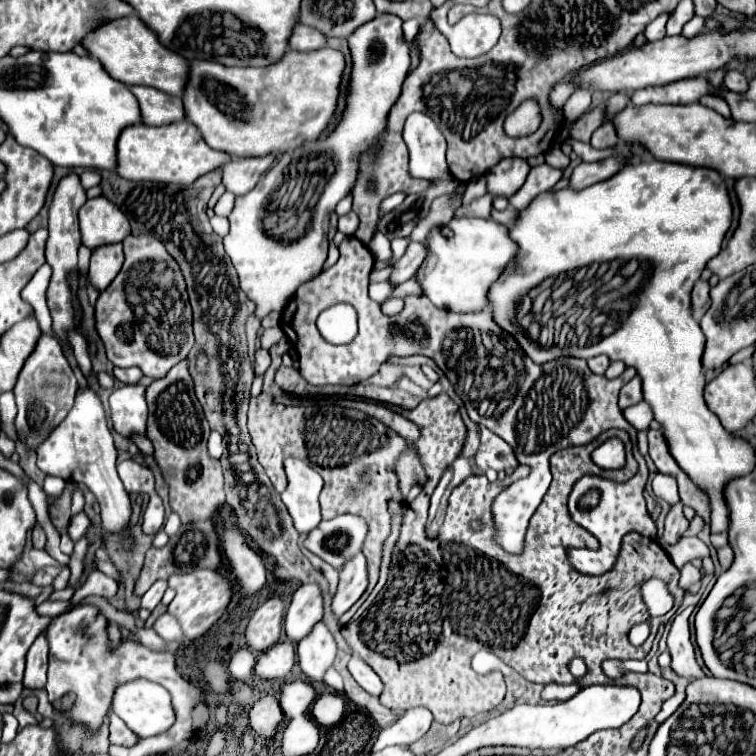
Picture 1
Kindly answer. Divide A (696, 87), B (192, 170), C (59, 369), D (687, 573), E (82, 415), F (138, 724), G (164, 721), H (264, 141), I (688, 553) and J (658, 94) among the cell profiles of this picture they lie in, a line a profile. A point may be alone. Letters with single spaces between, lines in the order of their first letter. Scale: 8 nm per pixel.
A J
B
C
D
E
F G
H
I

